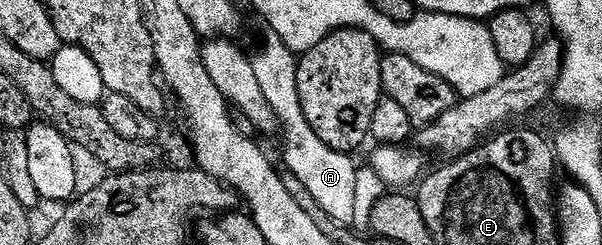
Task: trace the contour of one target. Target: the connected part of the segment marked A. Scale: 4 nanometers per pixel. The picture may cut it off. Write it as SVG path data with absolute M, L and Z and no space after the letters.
M267 34L263 40L263 49L251 56L251 65L253 66L253 74L257 74L257 83L261 85L261 90L264 91L265 98L269 101L269 106L273 106L273 114L279 118L281 137L283 136L284 142L287 143L286 171L299 179L301 186L305 186L305 190L309 190L309 194L313 194L317 206L326 210L331 218L335 218L341 224L352 225L355 222L355 208L361 203L359 172L355 169L355 164L351 161L352 157L348 153L338 152L325 146L325 142L321 142L321 138L317 138L313 126L309 126L309 122L301 110L301 98L297 94L297 70L299 66L296 53L290 52L281 42L281 38L277 38L274 34Z

